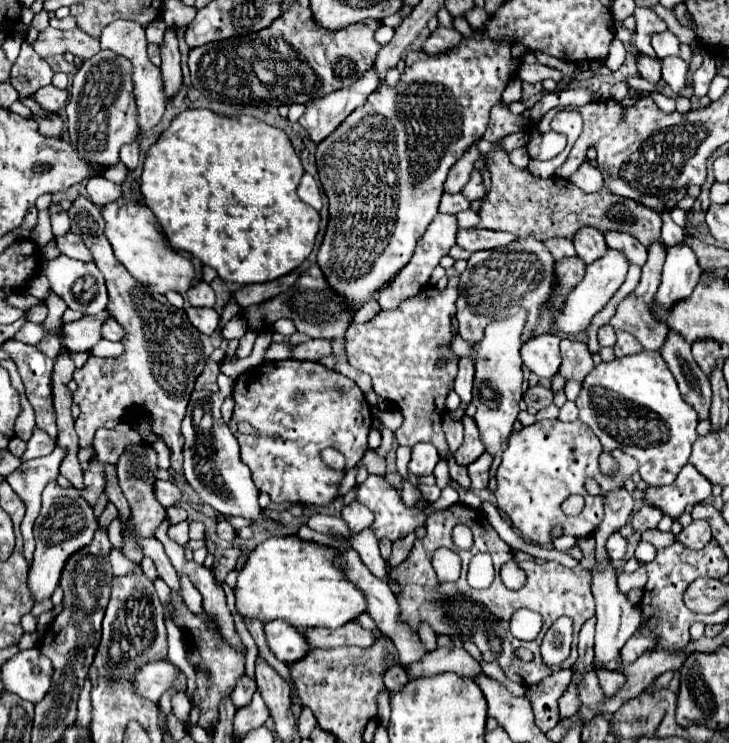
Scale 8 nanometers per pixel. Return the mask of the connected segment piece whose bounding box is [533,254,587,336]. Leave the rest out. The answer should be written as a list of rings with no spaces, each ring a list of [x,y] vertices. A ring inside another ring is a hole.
[[[577,254],[571,256],[571,258],[563,258],[563,262],[557,262],[557,264],[555,264],[555,274],[557,274],[559,286],[557,286],[557,290],[555,290],[555,296],[551,298],[551,304],[545,308],[543,318],[541,318],[539,326],[535,328],[533,336],[539,336],[539,334],[543,334],[543,332],[545,332],[545,334],[549,332],[549,324],[551,324],[551,320],[553,320],[553,312],[563,304],[567,292],[585,276],[585,268],[587,268],[585,262],[583,262]]]

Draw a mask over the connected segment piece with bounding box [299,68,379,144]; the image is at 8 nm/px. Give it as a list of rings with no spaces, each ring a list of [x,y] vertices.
[[[371,68],[355,84],[343,90],[337,90],[333,94],[327,94],[325,98],[307,102],[305,104],[307,110],[299,118],[299,124],[309,132],[315,144],[323,142],[323,138],[333,134],[355,108],[363,106],[363,102],[367,100],[367,94],[375,92],[377,82],[379,82],[377,72],[375,68]]]

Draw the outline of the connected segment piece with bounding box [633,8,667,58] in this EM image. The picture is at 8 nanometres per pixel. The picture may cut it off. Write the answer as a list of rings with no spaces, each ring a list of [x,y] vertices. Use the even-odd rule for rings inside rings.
[[[635,8],[633,18],[635,18],[635,24],[637,24],[635,26],[635,46],[643,54],[657,58],[653,48],[651,48],[651,36],[657,34],[657,32],[663,32],[667,28],[665,22],[657,14],[653,14],[649,8]]]

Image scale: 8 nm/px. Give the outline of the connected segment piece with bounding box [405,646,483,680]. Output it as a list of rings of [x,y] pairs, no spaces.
[[[437,648],[435,652],[427,652],[419,662],[405,666],[409,678],[421,678],[421,676],[433,676],[439,672],[455,672],[467,678],[477,678],[483,674],[479,662],[475,662],[469,652],[463,648]]]

